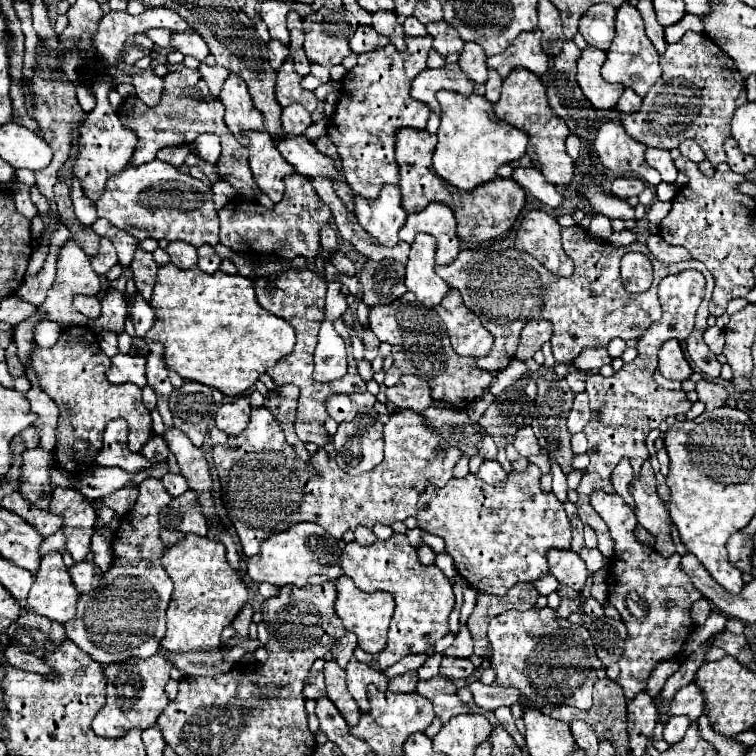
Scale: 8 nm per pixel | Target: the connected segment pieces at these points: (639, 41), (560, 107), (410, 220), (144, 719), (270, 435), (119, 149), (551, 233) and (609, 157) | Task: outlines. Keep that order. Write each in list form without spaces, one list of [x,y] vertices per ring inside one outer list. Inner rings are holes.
[[[625,1],[617,9],[617,19],[615,19],[615,39],[607,51],[607,61],[601,67],[601,75],[609,83],[621,83],[625,87],[631,87],[637,95],[645,97],[651,85],[661,77],[661,65],[659,65],[659,53],[655,51],[653,43],[645,35],[643,19],[639,11]]]
[[[567,39],[563,43],[563,49],[559,55],[555,55],[555,61],[553,61],[553,67],[549,71],[549,81],[547,81],[547,97],[549,97],[549,103],[553,107],[553,111],[567,121],[571,133],[579,135],[581,139],[589,137],[589,131],[595,129],[595,127],[577,127],[577,121],[581,119],[607,119],[607,115],[603,115],[603,111],[595,111],[591,107],[591,103],[587,103],[587,97],[583,95],[579,83],[575,81],[575,75],[577,75],[577,59],[581,55],[581,49],[575,45],[573,39]]]
[[[429,203],[423,211],[407,215],[405,225],[399,231],[399,239],[413,243],[415,235],[423,231],[437,239],[437,265],[453,263],[455,255],[459,255],[459,237],[457,237],[457,221],[451,209],[443,203]]]
[[[155,653],[149,659],[131,657],[123,663],[103,665],[103,673],[107,677],[107,703],[95,715],[93,725],[91,725],[93,731],[99,737],[117,739],[119,735],[125,735],[131,727],[139,727],[139,729],[151,727],[169,703],[165,685],[169,683],[173,669],[175,669],[175,665],[161,653]]]
[[[259,407],[259,409],[253,409],[253,411],[251,411],[251,421],[249,421],[247,429],[245,429],[241,435],[229,437],[225,445],[215,445],[215,447],[213,447],[213,463],[215,463],[215,467],[217,467],[219,481],[221,481],[221,499],[223,499],[223,505],[225,505],[225,509],[227,509],[227,515],[229,515],[231,523],[233,523],[235,529],[237,529],[237,535],[239,535],[239,539],[241,539],[241,547],[243,547],[245,557],[257,555],[259,549],[261,549],[261,543],[267,539],[267,535],[277,535],[277,533],[289,529],[291,525],[303,523],[303,521],[313,521],[313,523],[321,525],[321,527],[323,527],[329,535],[333,535],[335,539],[341,539],[345,531],[355,531],[355,529],[361,527],[361,525],[363,525],[363,527],[373,527],[375,523],[393,525],[395,521],[405,521],[407,517],[415,517],[415,515],[417,515],[417,497],[419,497],[419,493],[423,491],[423,485],[429,483],[429,481],[434,481],[435,487],[444,487],[449,479],[453,477],[453,469],[461,455],[463,455],[463,453],[461,453],[457,447],[453,447],[447,439],[443,439],[441,433],[435,431],[435,427],[427,425],[425,417],[423,417],[421,413],[415,413],[415,411],[397,411],[397,413],[393,413],[393,415],[389,417],[389,421],[385,423],[385,459],[383,459],[373,471],[363,473],[363,475],[347,475],[347,473],[343,473],[341,469],[315,469],[313,465],[309,465],[307,461],[303,461],[303,459],[301,459],[299,455],[295,455],[295,451],[287,445],[285,435],[283,435],[283,427],[281,427],[279,421],[271,415],[271,411],[267,411],[267,407]],[[439,447],[445,449],[445,455],[443,455],[443,457],[437,455],[437,449],[439,449]]]
[[[97,81],[93,83],[91,91],[95,93],[97,97],[97,105],[95,109],[89,113],[89,117],[81,123],[79,131],[81,131],[81,139],[79,139],[79,155],[73,163],[73,175],[81,181],[83,185],[83,191],[89,199],[97,201],[103,191],[105,191],[105,185],[109,181],[111,175],[131,167],[131,157],[133,157],[133,151],[137,147],[137,135],[135,131],[127,129],[121,125],[119,121],[119,115],[115,113],[115,109],[111,107],[109,103],[109,93],[111,93],[113,85],[109,81]]]
[[[529,211],[523,217],[515,247],[533,255],[555,275],[569,277],[573,273],[571,257],[561,247],[561,225],[545,211]]]
[[[613,121],[603,123],[595,137],[595,151],[607,169],[619,175],[631,173],[635,177],[641,177],[649,185],[659,185],[661,175],[647,165],[645,149],[647,147],[643,143],[627,135],[621,123]]]

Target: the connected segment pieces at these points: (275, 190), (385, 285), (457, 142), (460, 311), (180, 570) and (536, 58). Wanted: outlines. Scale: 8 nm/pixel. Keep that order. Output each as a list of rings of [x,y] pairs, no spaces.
[[[247,131],[249,143],[249,167],[259,189],[269,195],[273,203],[279,203],[283,197],[283,177],[295,173],[295,167],[283,159],[275,141],[267,131]]]
[[[369,259],[359,277],[361,299],[367,307],[387,305],[399,299],[405,287],[405,267],[393,259],[373,261]]]
[[[439,91],[437,101],[443,111],[441,127],[437,131],[437,147],[433,153],[433,169],[447,183],[469,191],[493,181],[501,165],[509,165],[527,153],[529,135],[523,129],[497,119],[493,105],[485,97],[475,93],[471,97],[463,97],[453,91]]]
[[[451,289],[443,303],[439,303],[435,309],[447,327],[455,353],[469,357],[489,355],[493,347],[493,335],[483,327],[481,319],[469,307],[465,307],[457,289]]]
[[[185,535],[177,545],[169,547],[161,563],[175,583],[171,603],[167,609],[167,633],[161,647],[167,651],[219,651],[221,633],[249,599],[249,589],[241,573],[231,569],[225,557],[225,545],[201,535]]]
[[[539,31],[521,33],[505,53],[489,57],[487,63],[489,63],[489,67],[497,69],[503,79],[515,67],[525,67],[525,69],[533,71],[535,75],[543,75],[549,69],[549,57],[541,49],[541,33]]]

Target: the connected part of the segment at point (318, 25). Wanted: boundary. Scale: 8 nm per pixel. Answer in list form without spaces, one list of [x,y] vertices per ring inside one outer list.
[[[303,19],[303,49],[307,59],[327,67],[341,63],[351,53],[349,37],[355,33],[355,29],[357,27],[351,23]]]

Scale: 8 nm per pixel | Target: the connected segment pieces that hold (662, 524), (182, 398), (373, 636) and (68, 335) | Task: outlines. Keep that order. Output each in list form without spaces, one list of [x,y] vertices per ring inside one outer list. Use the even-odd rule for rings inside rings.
[[[649,459],[643,463],[641,467],[641,483],[631,483],[629,491],[635,499],[635,515],[637,515],[637,523],[641,523],[649,533],[655,535],[657,543],[655,549],[665,555],[671,557],[675,553],[675,543],[671,539],[671,517],[669,511],[665,507],[665,503],[659,499],[657,491],[655,491],[655,473],[651,469]]]
[[[185,381],[169,397],[169,407],[173,413],[173,425],[187,433],[193,445],[201,447],[209,427],[215,423],[217,405],[213,403],[211,387],[195,381]]]
[[[341,575],[337,581],[337,601],[335,601],[335,613],[343,619],[343,625],[347,631],[355,633],[359,639],[359,647],[365,653],[381,653],[387,647],[387,631],[393,615],[393,597],[385,591],[375,591],[375,593],[363,593],[355,587],[355,583],[347,577]]]
[[[67,327],[61,331],[57,343],[49,349],[43,349],[39,345],[33,347],[33,367],[41,379],[43,391],[59,405],[61,417],[59,417],[59,429],[57,429],[57,445],[55,445],[55,457],[57,463],[71,471],[79,473],[79,463],[93,463],[101,441],[105,425],[111,419],[125,419],[129,423],[129,449],[133,453],[139,453],[143,445],[155,435],[151,413],[143,405],[141,389],[133,383],[113,385],[107,381],[107,369],[111,367],[111,357],[107,357],[95,333],[89,327]]]

